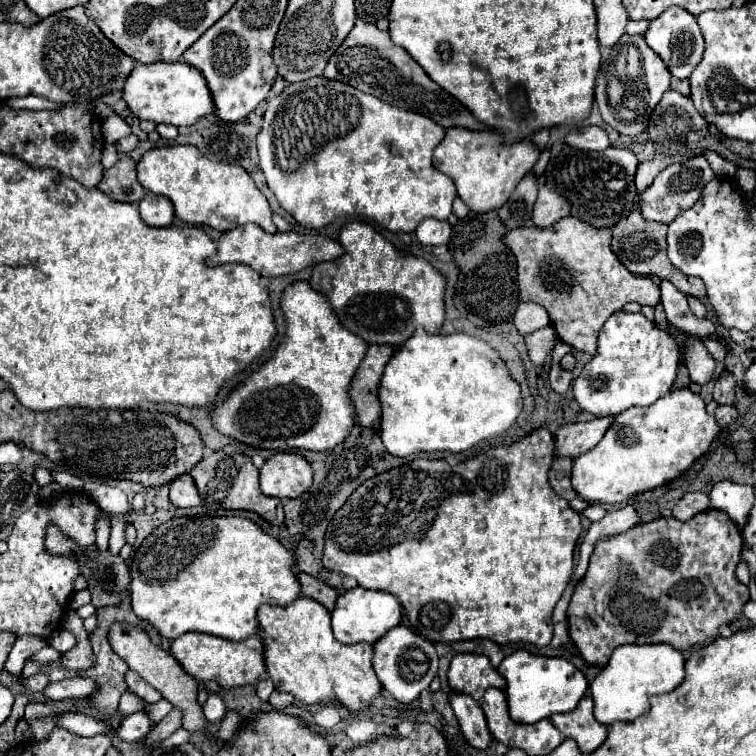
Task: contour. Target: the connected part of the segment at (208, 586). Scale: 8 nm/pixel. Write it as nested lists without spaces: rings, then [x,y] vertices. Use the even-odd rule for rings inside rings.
[[[173,518],[155,528],[133,554],[132,610],[167,640],[185,632],[245,640],[259,632],[257,608],[261,604],[287,606],[299,598],[293,564],[295,556],[247,518]]]

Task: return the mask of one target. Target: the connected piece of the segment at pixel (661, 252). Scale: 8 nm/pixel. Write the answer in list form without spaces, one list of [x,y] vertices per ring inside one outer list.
[[[633,210],[627,218],[623,218],[623,222],[617,222],[611,228],[611,236],[613,236],[611,238],[611,250],[625,264],[625,268],[631,274],[635,274],[635,276],[657,276],[657,278],[665,278],[665,280],[673,282],[683,294],[691,294],[695,298],[703,298],[705,296],[703,280],[701,278],[689,278],[689,276],[681,274],[679,270],[675,270],[675,266],[671,266],[671,262],[667,258],[665,234],[667,234],[667,226],[665,224],[649,222],[637,210]]]

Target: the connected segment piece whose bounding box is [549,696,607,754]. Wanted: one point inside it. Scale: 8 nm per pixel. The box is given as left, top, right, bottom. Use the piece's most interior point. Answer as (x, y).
(580, 724)

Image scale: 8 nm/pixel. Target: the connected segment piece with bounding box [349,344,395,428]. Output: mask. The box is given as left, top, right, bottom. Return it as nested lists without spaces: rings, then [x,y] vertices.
[[[387,344],[369,346],[355,378],[351,382],[351,402],[355,406],[355,422],[363,428],[369,428],[381,416],[381,406],[377,400],[377,386],[383,374],[383,366],[393,356],[395,348]]]

